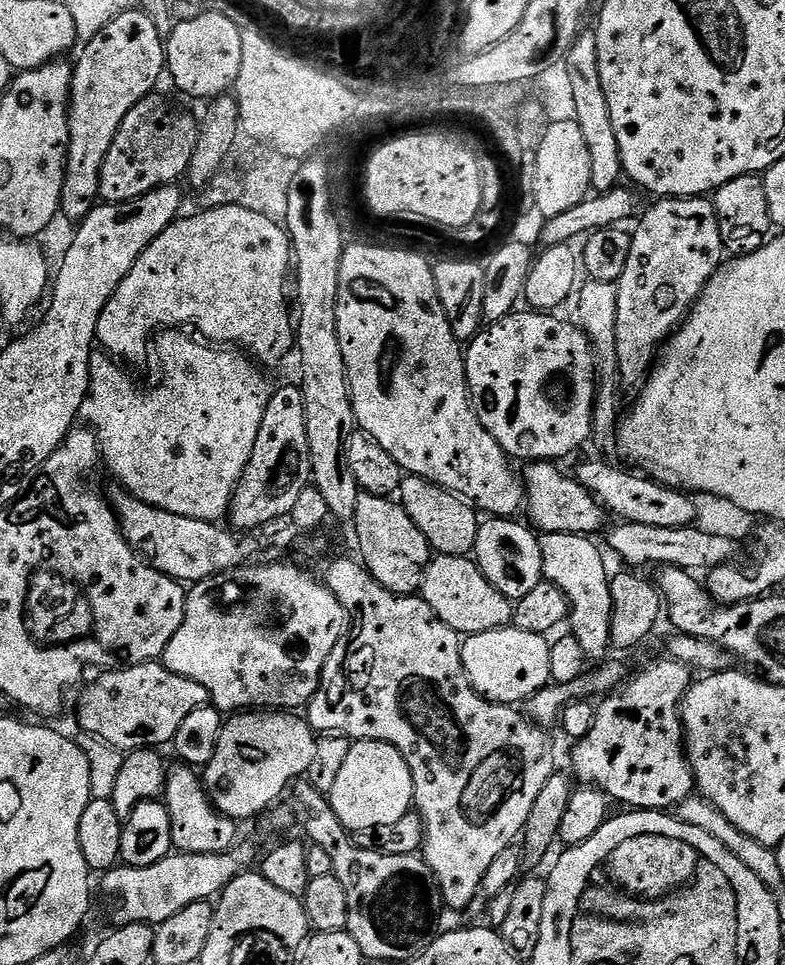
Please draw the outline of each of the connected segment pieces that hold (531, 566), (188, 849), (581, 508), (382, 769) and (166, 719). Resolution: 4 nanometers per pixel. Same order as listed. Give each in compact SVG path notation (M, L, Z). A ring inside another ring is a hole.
M488 518L481 523L474 549L474 559L482 574L507 599L513 602L526 598L534 586L544 580L542 552L537 533L516 518Z
M183 762L169 767L168 780L164 783L162 803L168 807L170 814L170 834L172 847L180 854L222 854L231 852L238 843L236 837L237 821L216 811L213 800L208 796L201 773L195 767Z
M532 462L522 472L526 493L526 516L533 529L541 533L569 532L591 537L604 524L606 513L589 492L576 481L575 475L566 473L552 462Z
M358 740L350 746L350 754L330 794L334 814L344 826L356 834L369 832L378 826L390 826L413 811L412 779L406 758L394 746L377 740Z
M160 662L129 664L101 671L97 676L100 677L93 684L85 683L79 689L80 701L76 704L79 727L125 754L138 748L160 750L163 744L171 745L178 726L182 726L190 711L209 703L209 692L204 686L174 674Z

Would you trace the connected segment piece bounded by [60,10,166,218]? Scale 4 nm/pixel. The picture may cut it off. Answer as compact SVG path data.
M142 10L124 12L114 18L83 47L79 49L80 57L74 60L72 70L72 100L68 103L70 142L60 199L63 215L76 216L75 218L87 216L97 203L102 162L106 162L106 154L114 142L114 134L118 134L118 126L122 126L122 118L126 118L126 114L130 114L130 110L134 110L138 102L157 91L156 83L159 82L160 75L163 77L166 72L165 37L158 34L158 26L154 26L154 22Z

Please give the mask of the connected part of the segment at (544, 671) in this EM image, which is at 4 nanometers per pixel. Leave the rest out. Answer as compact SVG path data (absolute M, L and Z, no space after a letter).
M509 626L467 637L460 649L464 672L470 678L474 690L494 704L520 706L531 700L538 690L549 687L552 678L552 645L547 635L530 634L521 628Z

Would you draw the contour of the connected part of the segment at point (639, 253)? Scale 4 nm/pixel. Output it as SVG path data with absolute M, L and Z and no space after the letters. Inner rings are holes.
M660 198L656 205L639 217L640 225L631 233L632 245L626 258L626 266L620 279L615 281L617 288L617 354L619 383L626 389L639 389L648 379L652 365L668 337L683 324L692 311L704 287L712 275L725 263L726 253L720 223L716 217L716 206L708 198Z

